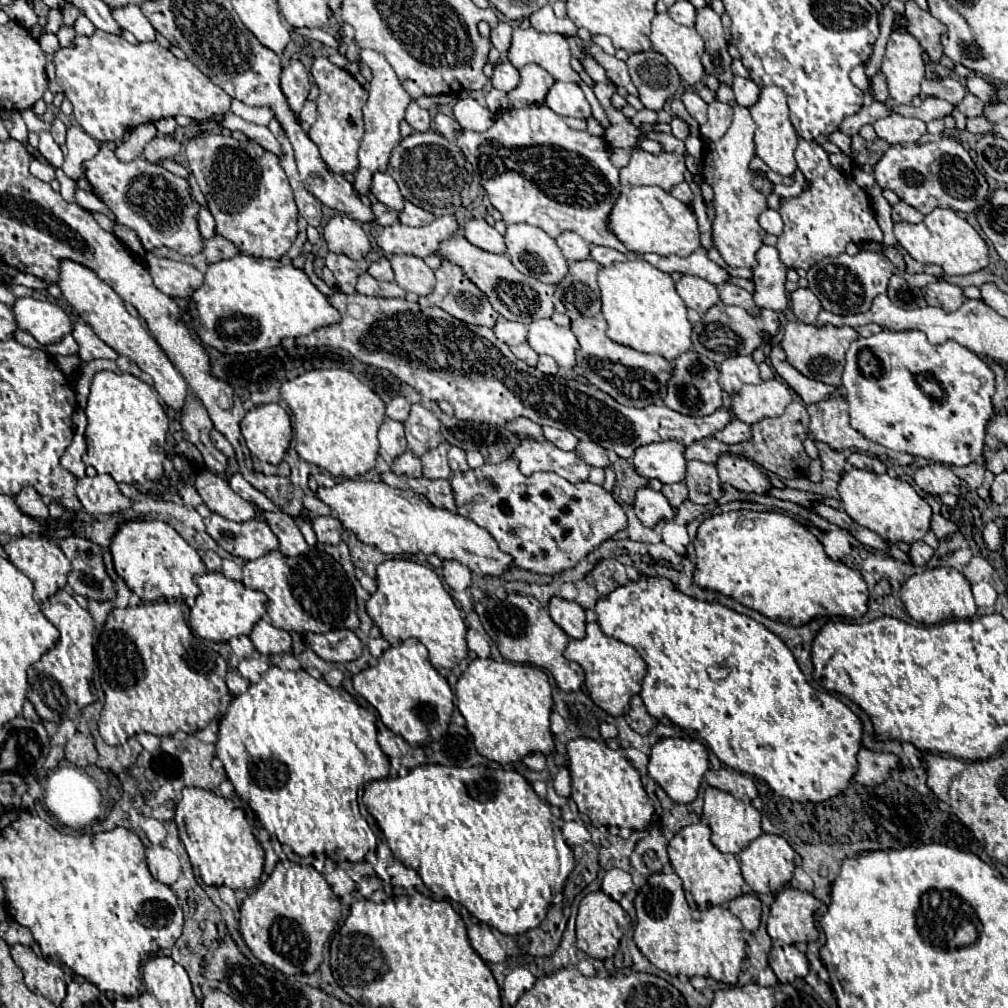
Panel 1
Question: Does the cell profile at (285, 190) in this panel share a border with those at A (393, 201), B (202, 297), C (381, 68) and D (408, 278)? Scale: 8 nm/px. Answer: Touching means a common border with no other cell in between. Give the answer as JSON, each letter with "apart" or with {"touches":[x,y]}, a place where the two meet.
{"A":"apart","B":{"touches":[262,257]},"C":"apart","D":"apart"}

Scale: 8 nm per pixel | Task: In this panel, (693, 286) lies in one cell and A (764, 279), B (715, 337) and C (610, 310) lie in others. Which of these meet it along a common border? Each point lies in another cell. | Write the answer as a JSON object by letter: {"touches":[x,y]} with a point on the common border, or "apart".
{"A":"apart","B":{"touches":[710,306]},"C":{"touches":[680,296]}}

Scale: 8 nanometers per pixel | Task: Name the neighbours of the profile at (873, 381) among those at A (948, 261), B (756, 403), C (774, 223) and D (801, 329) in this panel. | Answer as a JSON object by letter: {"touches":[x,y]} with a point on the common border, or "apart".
{"A":"apart","B":"apart","C":"apart","D":{"touches":[844,359]}}

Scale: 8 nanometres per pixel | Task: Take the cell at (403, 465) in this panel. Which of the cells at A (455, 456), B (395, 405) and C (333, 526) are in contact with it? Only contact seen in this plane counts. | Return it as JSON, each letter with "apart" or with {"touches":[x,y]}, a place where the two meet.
{"A":"apart","B":"apart","C":"apart"}

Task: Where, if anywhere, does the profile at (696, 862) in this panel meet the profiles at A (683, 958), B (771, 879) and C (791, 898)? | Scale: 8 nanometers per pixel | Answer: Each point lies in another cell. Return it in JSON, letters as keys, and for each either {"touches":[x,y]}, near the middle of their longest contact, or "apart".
{"A":{"touches":[686,899]},"B":{"touches":[741,872]},"C":"apart"}

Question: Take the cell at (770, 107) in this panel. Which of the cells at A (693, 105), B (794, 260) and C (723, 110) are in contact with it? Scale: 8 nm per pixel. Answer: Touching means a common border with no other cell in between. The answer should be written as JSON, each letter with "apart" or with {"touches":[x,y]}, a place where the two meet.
{"A":"apart","B":{"touches":[794,153]},"C":"apart"}

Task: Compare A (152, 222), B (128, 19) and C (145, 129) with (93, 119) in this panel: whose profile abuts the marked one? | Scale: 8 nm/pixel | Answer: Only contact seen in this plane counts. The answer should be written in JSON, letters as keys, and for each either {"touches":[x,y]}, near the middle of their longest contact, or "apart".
{"A":{"touches":[105,141]},"B":{"touches":[146,41]},"C":{"touches":[133,128]}}

